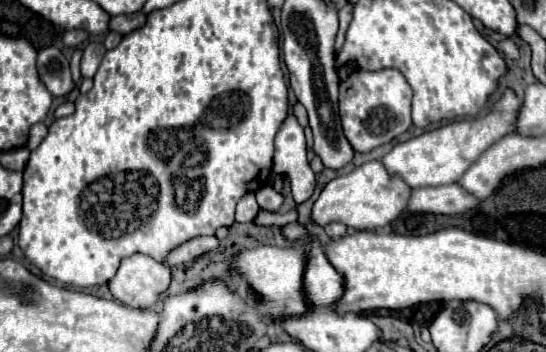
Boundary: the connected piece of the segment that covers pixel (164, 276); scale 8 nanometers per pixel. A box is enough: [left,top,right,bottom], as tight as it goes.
[108,255,170,309]

